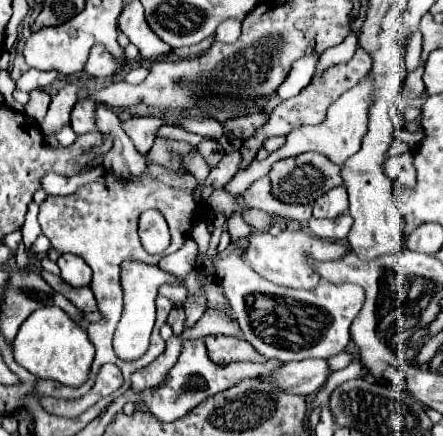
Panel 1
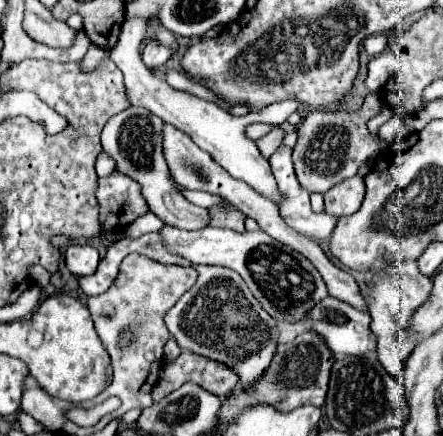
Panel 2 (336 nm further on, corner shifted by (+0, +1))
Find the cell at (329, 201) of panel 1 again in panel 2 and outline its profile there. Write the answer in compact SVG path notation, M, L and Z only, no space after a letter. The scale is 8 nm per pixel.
M358 175L334 185L324 195L326 213L330 213L334 217L356 213L356 209L360 209L362 201L364 201L364 191L366 191L364 179Z

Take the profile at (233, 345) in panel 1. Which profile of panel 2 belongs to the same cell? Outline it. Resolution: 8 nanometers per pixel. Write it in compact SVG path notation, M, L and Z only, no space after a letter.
M182 351L178 359L162 365L162 373L152 389L154 403L168 397L184 383L196 383L224 401L234 391L238 375L234 375L232 369L226 369L226 365L218 361L210 361L190 351Z

